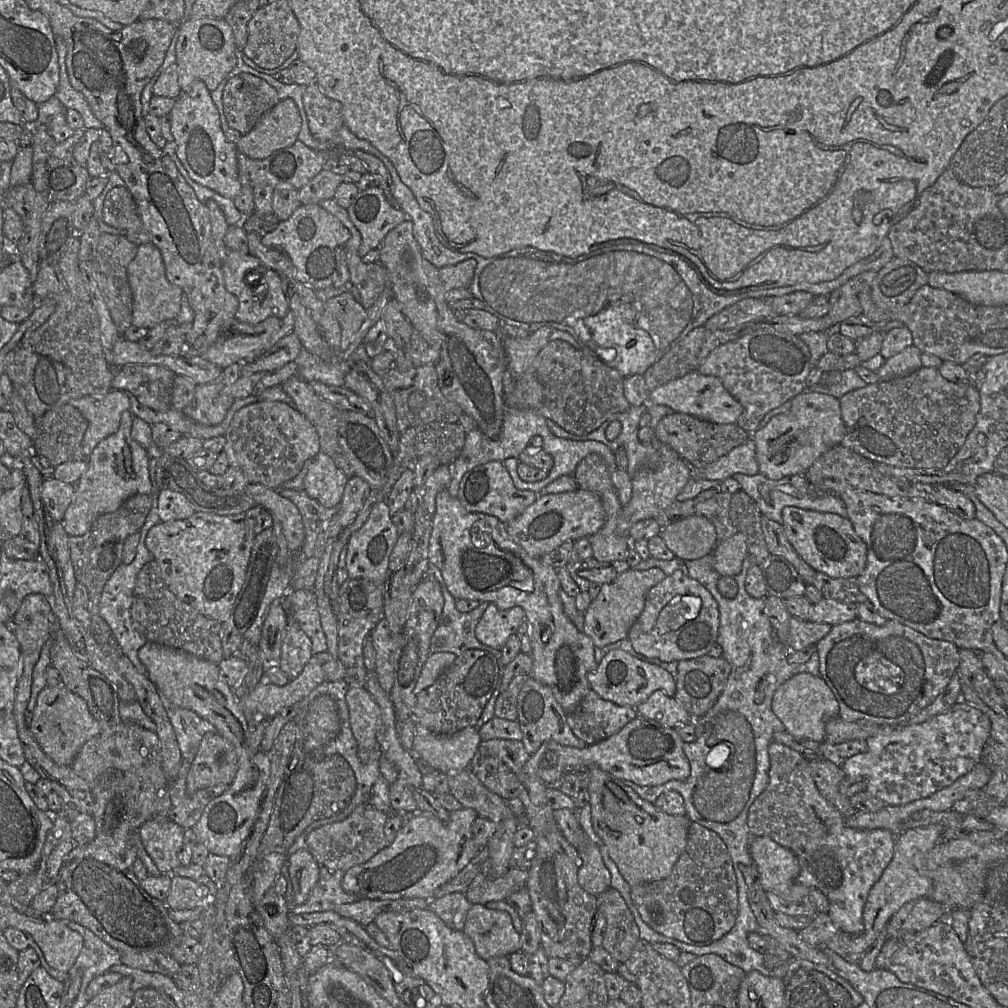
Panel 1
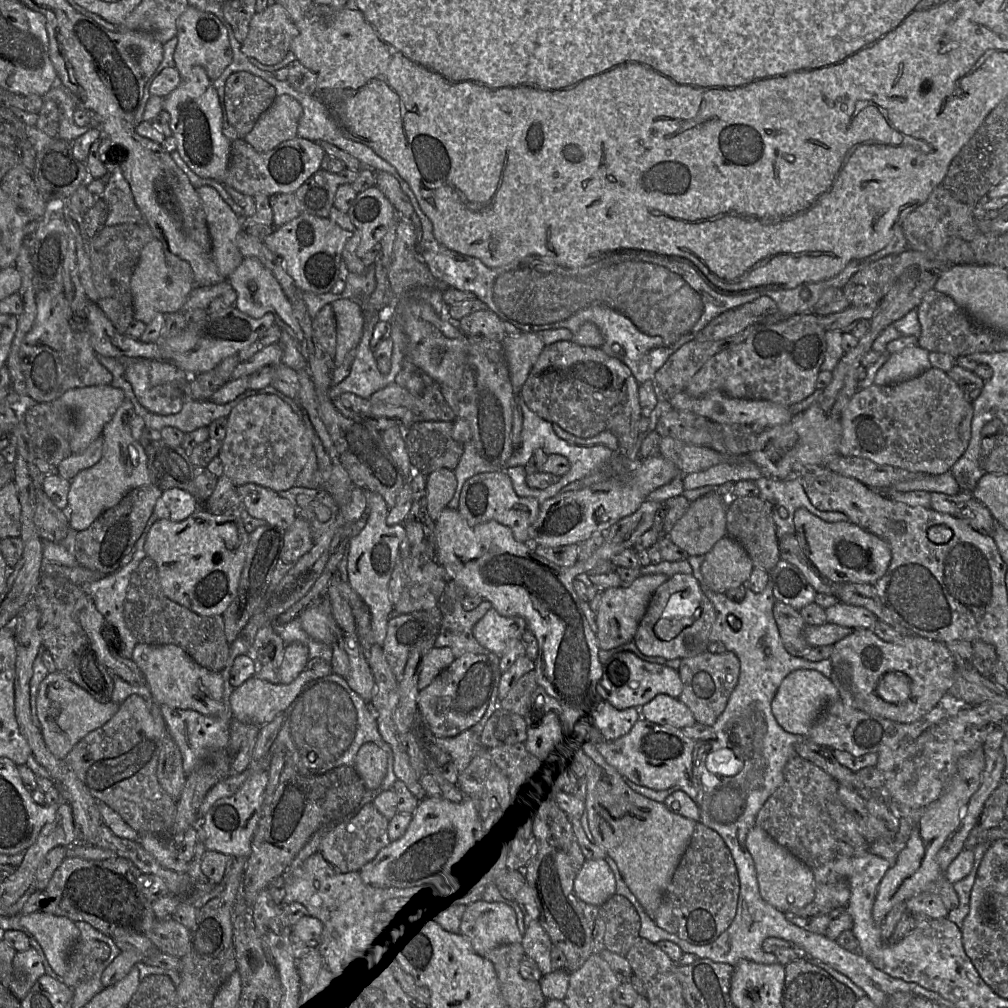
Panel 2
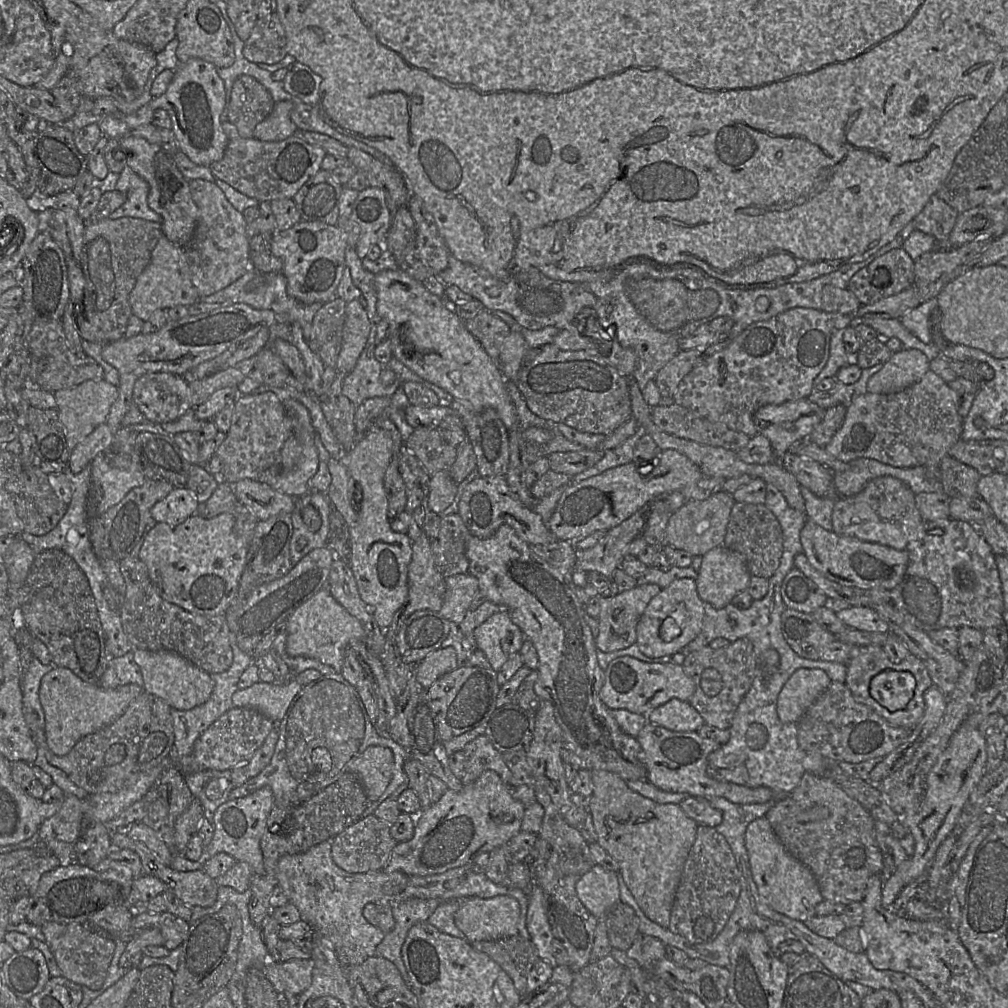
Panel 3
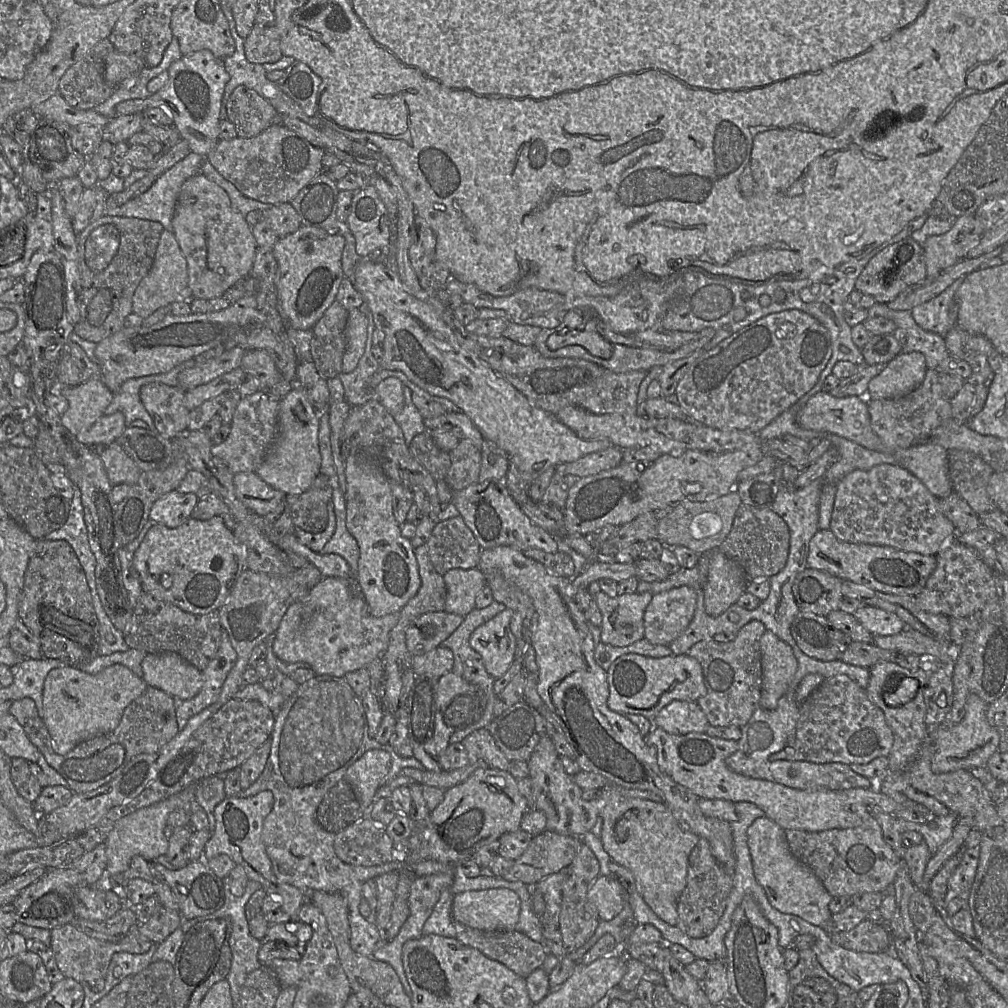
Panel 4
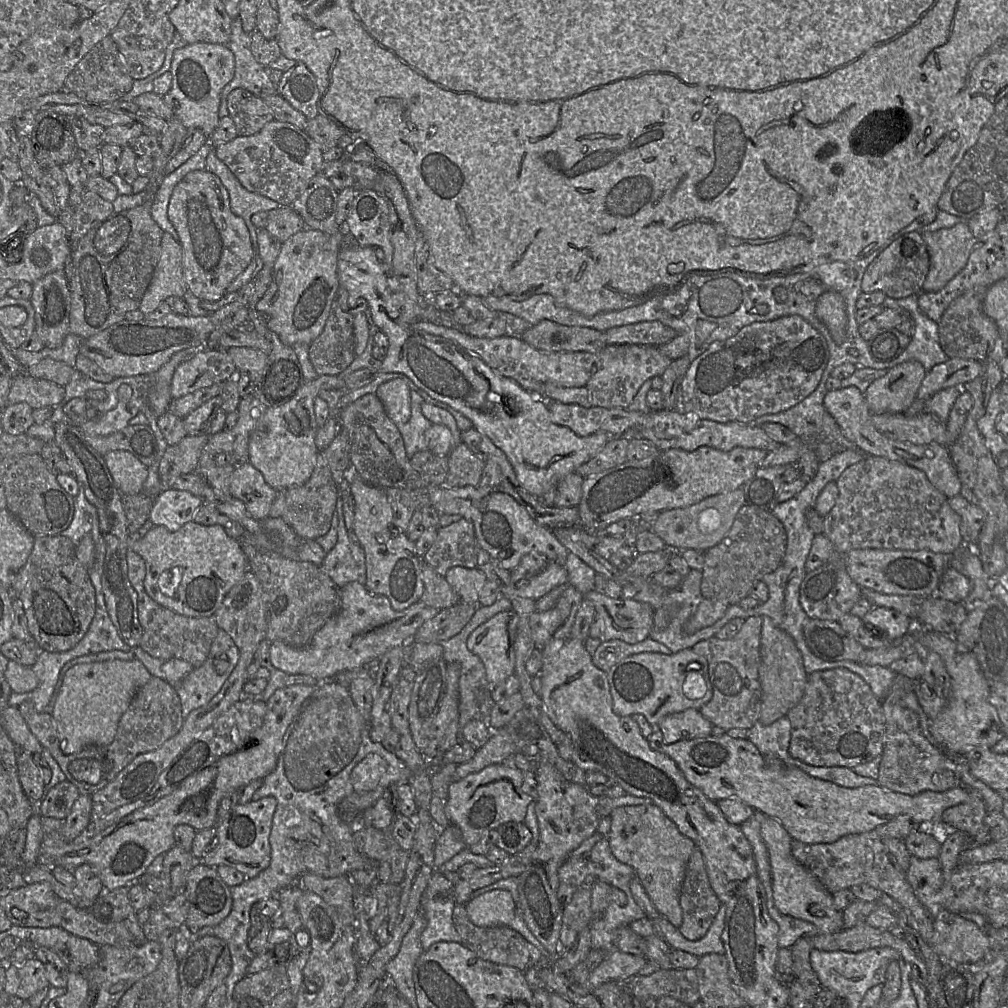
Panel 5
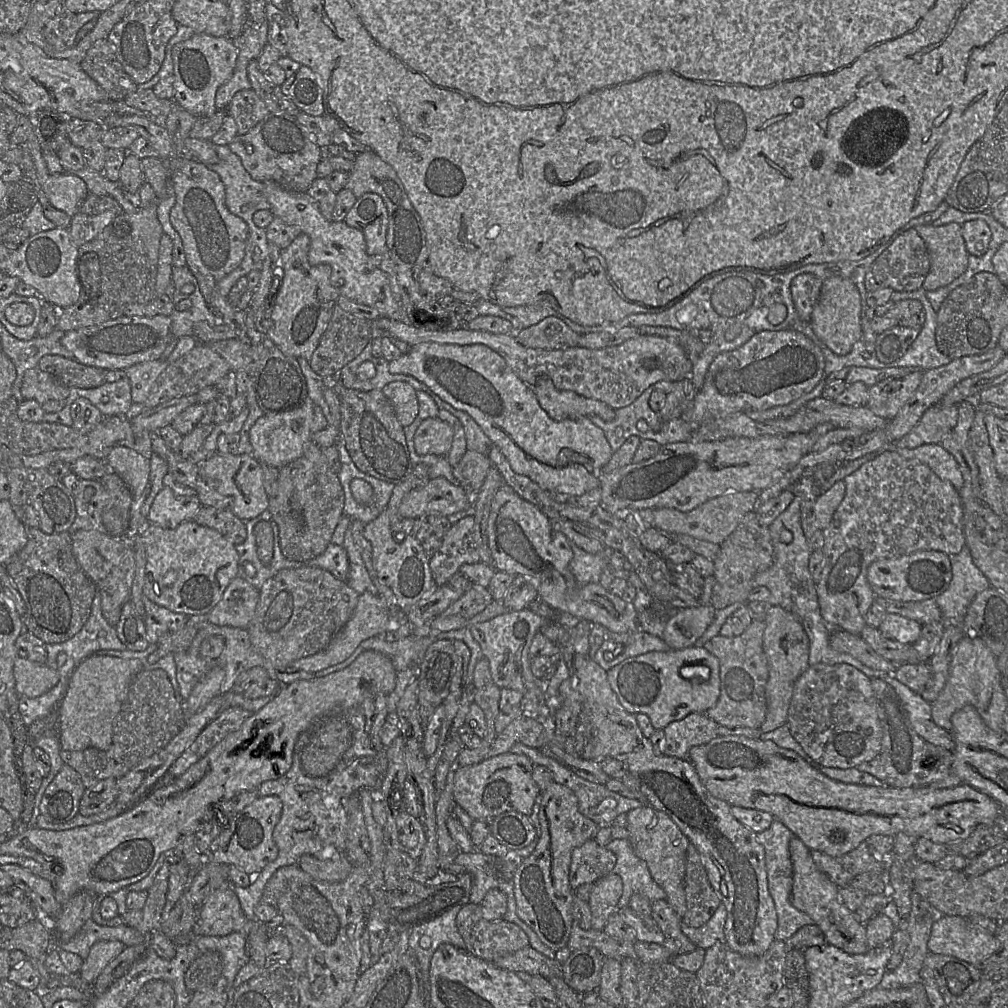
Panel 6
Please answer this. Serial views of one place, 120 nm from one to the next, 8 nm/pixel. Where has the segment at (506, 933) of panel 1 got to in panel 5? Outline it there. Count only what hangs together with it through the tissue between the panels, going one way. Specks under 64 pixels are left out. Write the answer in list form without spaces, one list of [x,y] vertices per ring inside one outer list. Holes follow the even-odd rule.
[[[492,890],[471,898],[465,908],[478,927],[509,926],[515,916],[515,902],[507,890]]]

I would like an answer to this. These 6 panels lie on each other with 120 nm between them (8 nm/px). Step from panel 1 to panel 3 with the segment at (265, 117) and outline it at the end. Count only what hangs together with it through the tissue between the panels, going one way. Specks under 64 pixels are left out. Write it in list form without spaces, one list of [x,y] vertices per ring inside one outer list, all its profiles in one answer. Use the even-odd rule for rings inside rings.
[[[291,101],[276,102],[271,113],[256,126],[253,138],[276,142],[294,135],[298,127],[290,117],[292,109],[293,103]]]

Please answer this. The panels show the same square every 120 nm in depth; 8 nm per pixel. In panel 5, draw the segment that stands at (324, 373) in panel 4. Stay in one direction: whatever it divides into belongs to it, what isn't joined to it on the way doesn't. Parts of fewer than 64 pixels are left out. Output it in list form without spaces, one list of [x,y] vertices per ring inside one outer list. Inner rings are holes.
[[[334,299],[321,334],[310,344],[310,361],[318,375],[339,375],[355,359],[354,316],[344,311]]]

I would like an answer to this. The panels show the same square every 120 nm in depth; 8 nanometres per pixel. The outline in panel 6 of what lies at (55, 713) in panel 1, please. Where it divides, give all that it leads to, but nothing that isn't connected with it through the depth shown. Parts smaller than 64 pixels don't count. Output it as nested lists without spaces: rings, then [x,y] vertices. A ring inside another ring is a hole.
[[[95,654],[85,658],[73,671],[59,705],[58,738],[61,749],[108,749],[112,743],[113,721],[127,698],[132,679],[143,669],[141,661],[136,658]]]

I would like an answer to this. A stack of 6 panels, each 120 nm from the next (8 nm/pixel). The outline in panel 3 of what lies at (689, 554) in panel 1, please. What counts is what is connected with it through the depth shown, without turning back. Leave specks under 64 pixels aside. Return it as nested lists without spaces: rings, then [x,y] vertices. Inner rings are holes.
[[[717,491],[705,500],[687,500],[671,515],[666,527],[665,543],[684,550],[693,557],[703,557],[710,550],[723,545],[735,503],[733,494],[724,491]]]

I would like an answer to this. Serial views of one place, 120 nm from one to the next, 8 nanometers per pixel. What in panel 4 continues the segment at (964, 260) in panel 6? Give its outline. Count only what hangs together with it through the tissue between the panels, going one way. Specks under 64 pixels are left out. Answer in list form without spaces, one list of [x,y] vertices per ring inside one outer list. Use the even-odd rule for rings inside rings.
[[[964,215],[954,220],[948,232],[928,237],[922,245],[927,278],[936,278],[942,271],[966,258],[982,235],[982,226],[975,215]]]

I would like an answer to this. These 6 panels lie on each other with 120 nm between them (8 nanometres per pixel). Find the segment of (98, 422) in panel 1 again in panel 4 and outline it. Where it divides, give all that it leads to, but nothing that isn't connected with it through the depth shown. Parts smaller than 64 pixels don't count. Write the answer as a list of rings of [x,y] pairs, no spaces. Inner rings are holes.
[[[92,377],[77,386],[63,387],[58,392],[69,404],[60,416],[61,422],[73,435],[89,428],[104,415],[114,396],[101,377]]]

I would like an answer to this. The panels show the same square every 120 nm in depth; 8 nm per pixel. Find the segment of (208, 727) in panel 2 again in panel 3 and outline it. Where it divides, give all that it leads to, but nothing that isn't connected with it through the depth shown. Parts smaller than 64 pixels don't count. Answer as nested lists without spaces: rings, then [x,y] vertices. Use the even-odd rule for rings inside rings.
[[[230,633],[230,646],[233,651],[233,661],[231,666],[224,672],[210,674],[214,681],[214,689],[211,697],[204,704],[196,706],[191,710],[178,710],[171,707],[171,715],[174,726],[174,748],[170,754],[170,759],[176,762],[176,758],[183,758],[192,753],[196,740],[201,734],[220,716],[234,707],[233,695],[239,690],[238,682],[243,672],[252,663],[255,658],[250,654],[243,652],[236,644],[235,637]],[[204,770],[184,776],[194,798],[197,798],[201,802],[205,818],[213,824],[214,813],[220,805],[229,801],[229,794],[234,788],[231,778],[231,770]]]

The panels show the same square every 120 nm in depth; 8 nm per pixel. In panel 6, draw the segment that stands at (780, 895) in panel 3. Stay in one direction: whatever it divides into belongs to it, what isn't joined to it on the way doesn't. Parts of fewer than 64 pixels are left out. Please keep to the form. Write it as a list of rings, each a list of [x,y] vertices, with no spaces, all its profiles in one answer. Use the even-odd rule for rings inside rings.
[[[796,836],[789,842],[789,853],[793,867],[791,904],[809,915],[820,927],[826,943],[836,946],[849,954],[864,954],[871,946],[867,940],[865,923],[851,912],[839,899],[839,888],[815,865],[811,850]]]

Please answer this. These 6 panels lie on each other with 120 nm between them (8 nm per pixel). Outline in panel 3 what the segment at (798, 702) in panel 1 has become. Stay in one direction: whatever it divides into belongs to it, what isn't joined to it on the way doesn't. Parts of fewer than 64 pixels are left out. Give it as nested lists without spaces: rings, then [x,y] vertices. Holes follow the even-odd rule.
[[[800,668],[782,688],[777,714],[782,723],[796,723],[832,680],[821,669]]]

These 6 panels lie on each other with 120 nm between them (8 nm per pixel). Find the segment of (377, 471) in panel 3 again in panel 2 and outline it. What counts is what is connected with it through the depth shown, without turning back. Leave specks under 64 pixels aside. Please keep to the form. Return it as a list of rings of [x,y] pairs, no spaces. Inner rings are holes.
[[[365,490],[368,517],[363,529],[355,535],[348,546],[348,583],[368,605],[371,613],[371,628],[375,641],[382,645],[387,625],[392,616],[394,605],[390,600],[389,582],[397,559],[400,557],[400,544],[406,537],[404,524],[388,525],[388,507],[383,497]]]

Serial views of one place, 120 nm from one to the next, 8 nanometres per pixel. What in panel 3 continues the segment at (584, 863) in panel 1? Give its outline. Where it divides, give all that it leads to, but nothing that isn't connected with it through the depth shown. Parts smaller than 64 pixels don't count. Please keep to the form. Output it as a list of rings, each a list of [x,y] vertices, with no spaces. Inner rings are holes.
[[[595,864],[576,883],[576,892],[588,911],[605,920],[620,902],[618,874]]]

